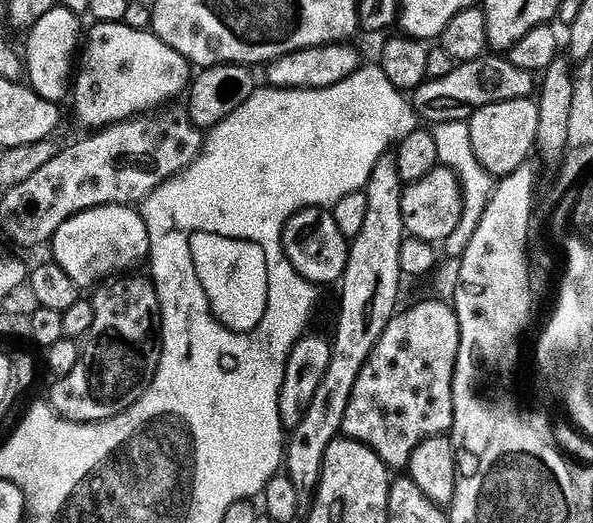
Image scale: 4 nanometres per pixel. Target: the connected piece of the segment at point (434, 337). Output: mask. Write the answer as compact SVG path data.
M449 301L418 302L411 310L404 310L395 313L388 328L384 328L384 336L380 336L370 359L364 364L360 380L356 380L356 388L352 388L342 425L345 437L376 452L384 465L394 472L402 472L409 467L412 452L420 443L429 438L449 435L454 426L452 384L457 352L460 350L460 324Z

